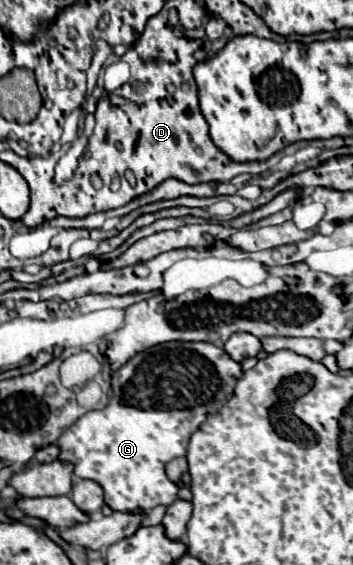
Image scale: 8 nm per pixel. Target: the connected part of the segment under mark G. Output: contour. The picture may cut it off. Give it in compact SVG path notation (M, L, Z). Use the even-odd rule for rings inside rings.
M170 341L150 347L134 355L112 375L112 397L102 411L88 411L60 435L58 459L72 463L76 477L100 483L106 505L112 511L150 511L156 505L170 505L178 499L178 487L166 477L166 463L186 455L190 435L208 419L208 415L222 409L242 375L242 365L230 359L222 347L212 343Z

